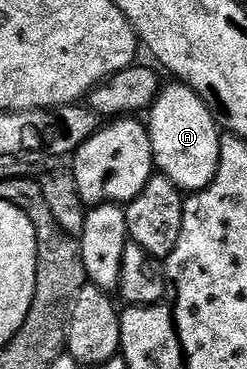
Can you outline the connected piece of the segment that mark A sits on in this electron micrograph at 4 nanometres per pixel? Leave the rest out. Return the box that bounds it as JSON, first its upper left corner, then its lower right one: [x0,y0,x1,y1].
[148,82,223,193]

